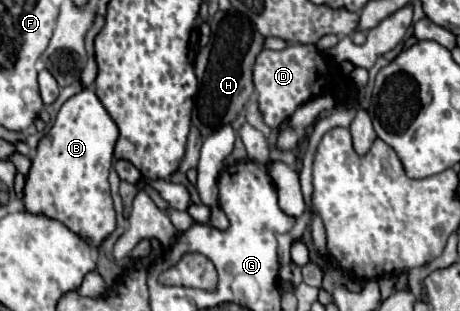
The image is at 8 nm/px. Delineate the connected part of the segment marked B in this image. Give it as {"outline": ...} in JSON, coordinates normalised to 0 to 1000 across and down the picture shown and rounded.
{"outline":[[[178,286],[130,344],[109,434],[109,460],[83,460],[78,505],[57,563],[48,627],[52,678],[139,717],[209,801],[252,736],[235,556],[257,453],[257,408],[222,344],[204,286]]]}

